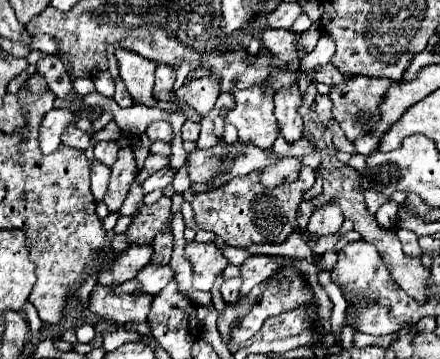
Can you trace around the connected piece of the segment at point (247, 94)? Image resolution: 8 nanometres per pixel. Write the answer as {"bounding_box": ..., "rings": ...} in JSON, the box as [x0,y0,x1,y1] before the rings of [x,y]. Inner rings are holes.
{"bounding_box":[230,71,298,149],"rings":[[[282,71],[274,75],[274,83],[268,89],[262,89],[262,85],[252,85],[248,89],[236,89],[234,99],[236,99],[236,109],[230,113],[232,119],[230,123],[238,130],[238,137],[242,141],[250,141],[260,149],[270,149],[278,137],[278,125],[274,121],[274,113],[270,113],[270,107],[274,105],[274,93],[278,89],[288,89],[291,85],[298,85],[298,71]]]}

